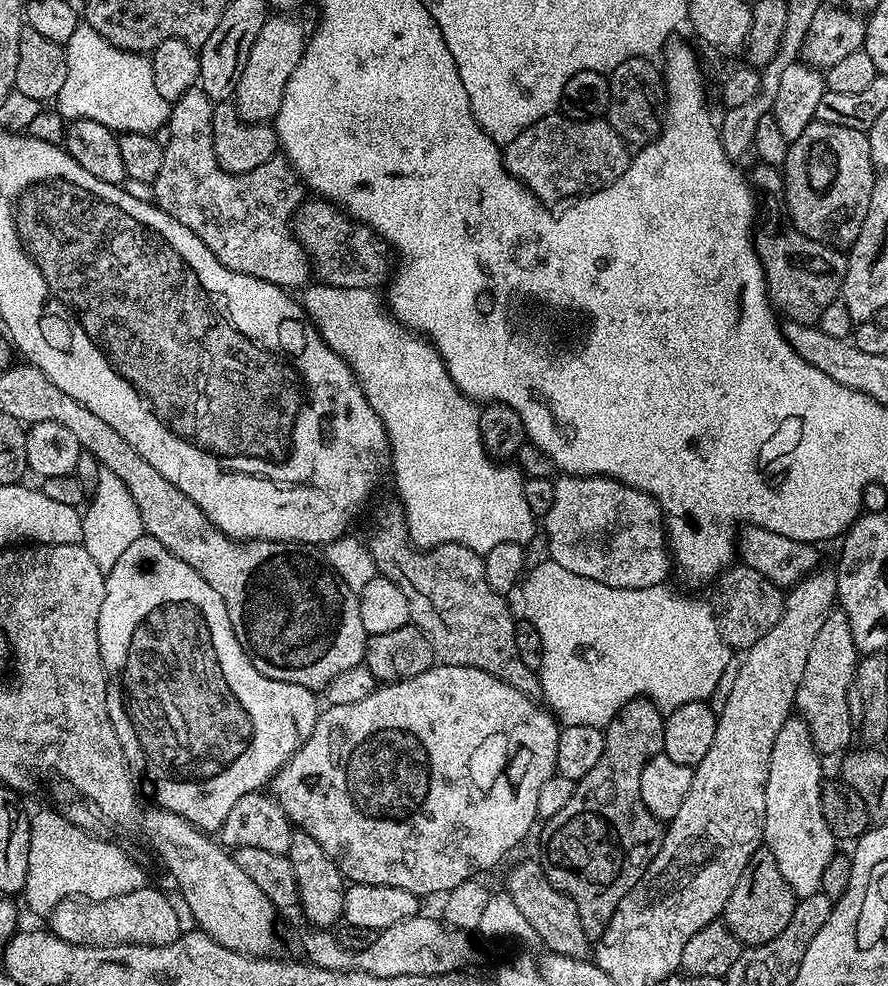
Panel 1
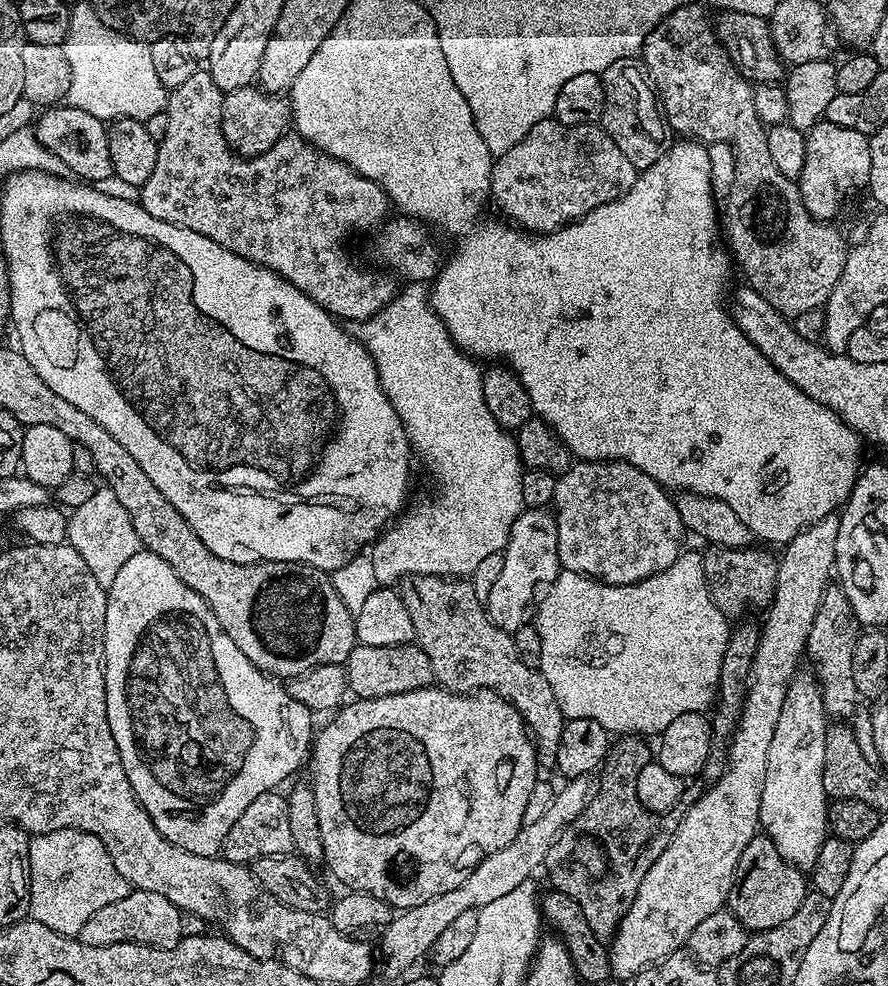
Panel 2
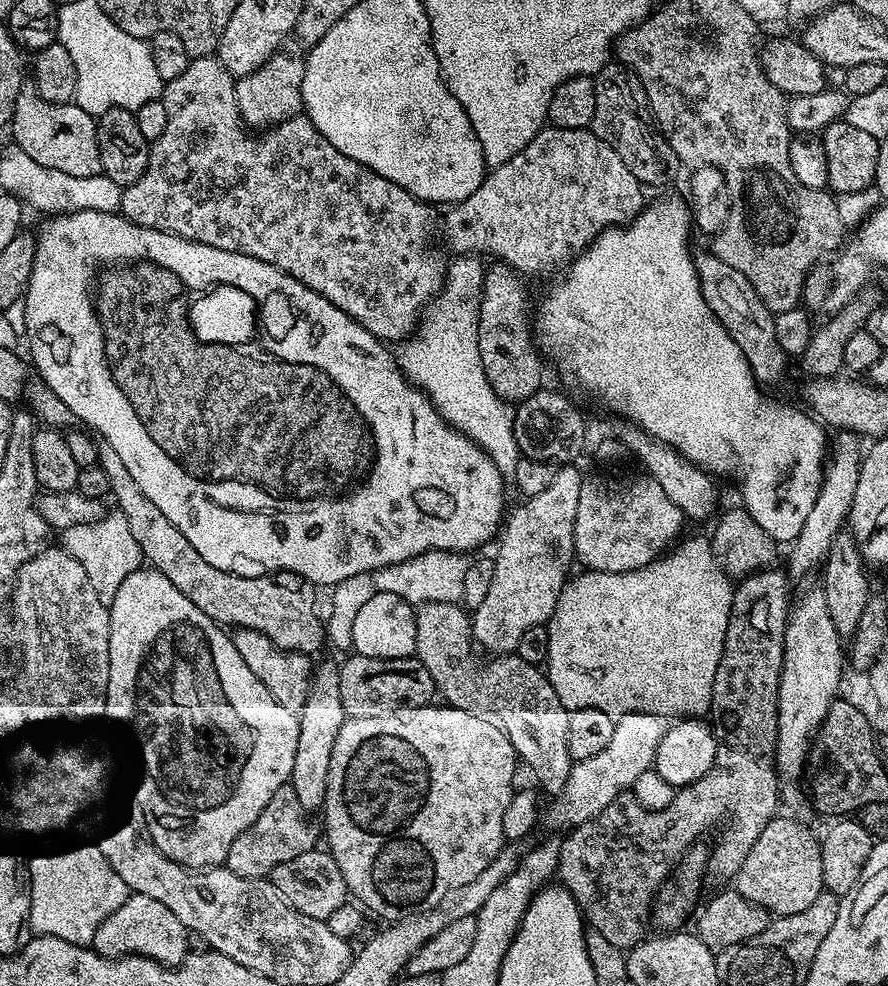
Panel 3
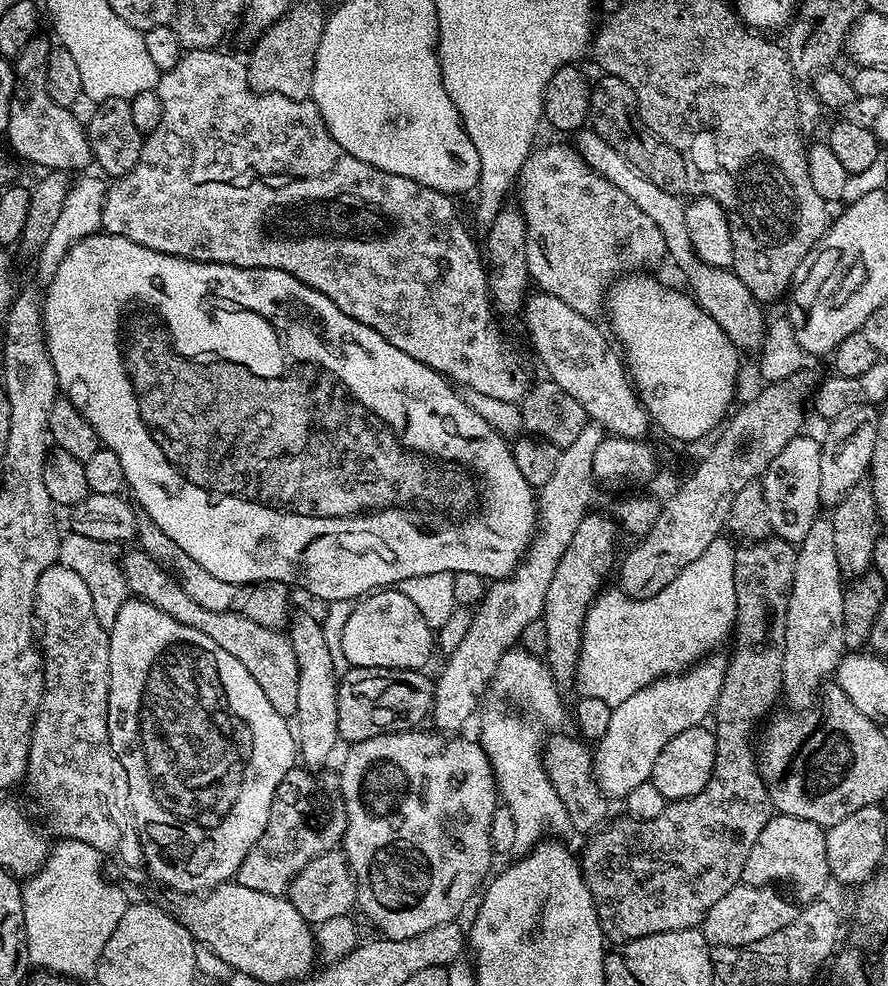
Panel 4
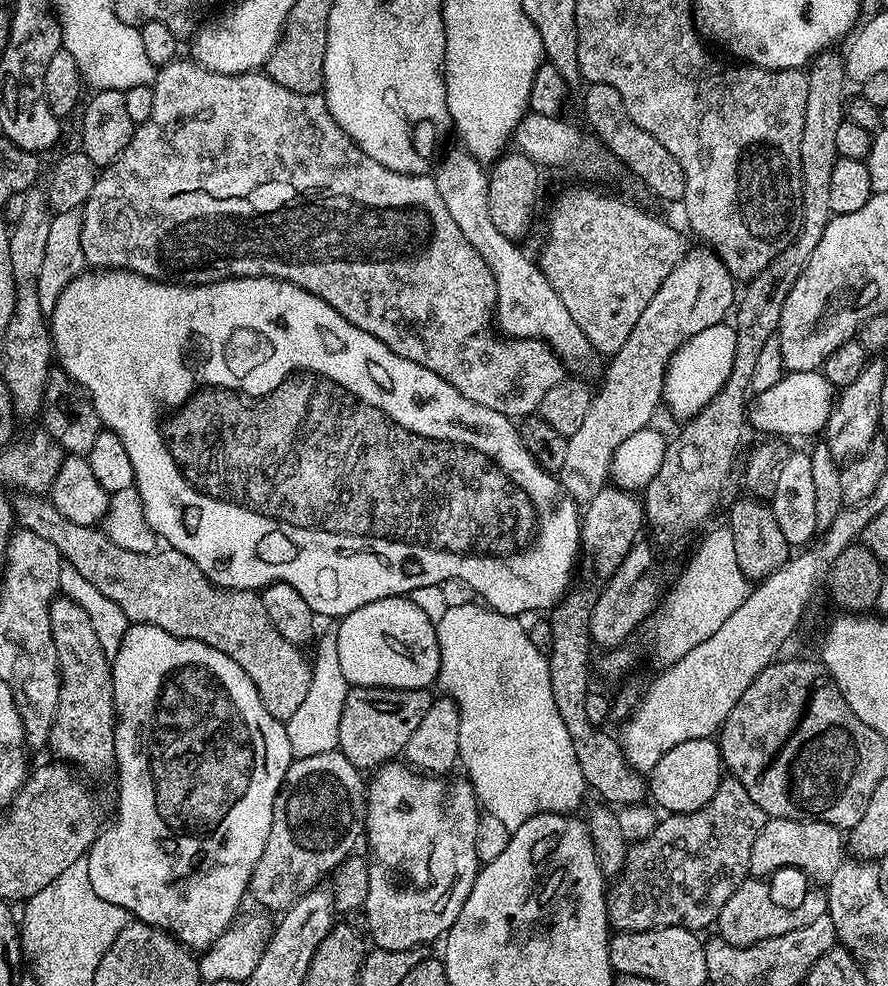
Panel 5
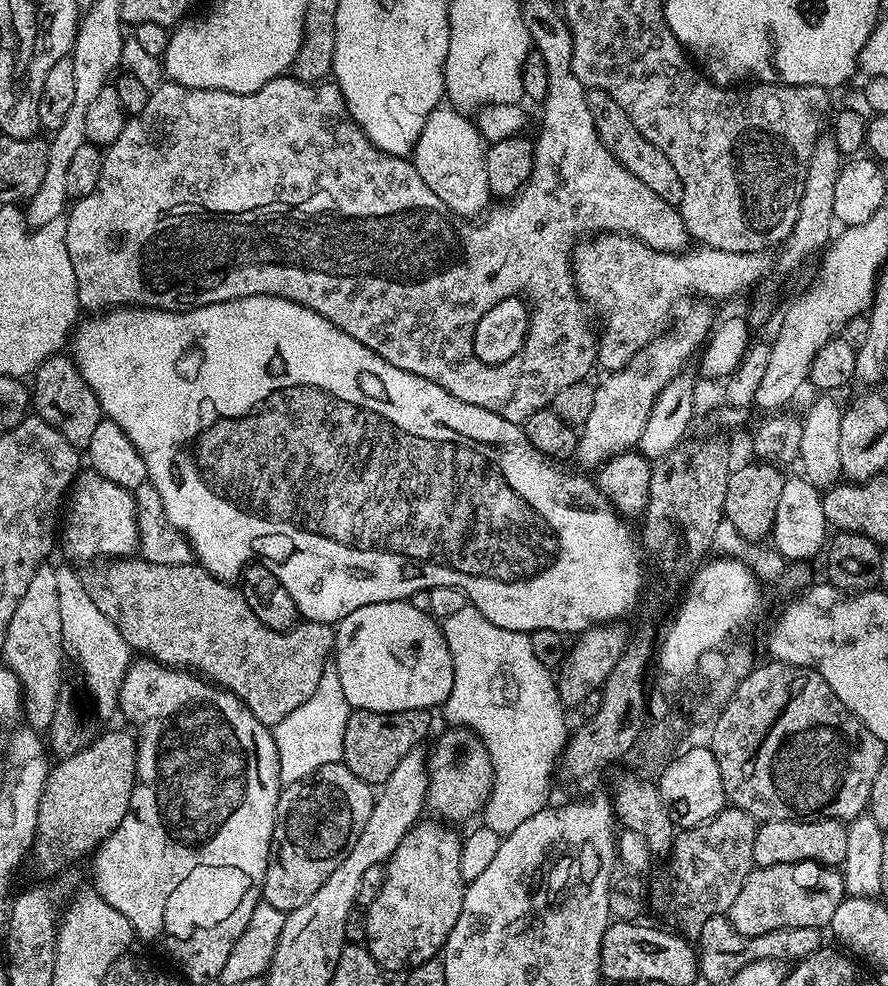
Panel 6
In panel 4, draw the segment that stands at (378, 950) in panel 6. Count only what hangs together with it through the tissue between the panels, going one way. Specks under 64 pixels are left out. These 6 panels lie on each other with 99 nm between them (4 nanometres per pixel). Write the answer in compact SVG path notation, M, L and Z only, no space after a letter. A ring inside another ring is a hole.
M424 730L387 732L381 736L366 738L347 749L349 752L345 754L340 768L338 767L340 789L346 806L346 830L342 851L344 857L348 859L352 877L356 879L356 903L359 911L364 911L372 919L373 926L378 930L377 933L394 940L414 938L415 935L423 934L426 930L434 930L436 926L455 921L459 917L459 912L468 903L469 905L473 903L474 897L481 891L482 885L493 871L494 853L490 842L490 822L493 821L494 810L498 807L498 789L496 775L492 773L492 763L488 760L484 747L475 739L456 740L460 738L445 738L435 731L432 731L433 733L420 731Z

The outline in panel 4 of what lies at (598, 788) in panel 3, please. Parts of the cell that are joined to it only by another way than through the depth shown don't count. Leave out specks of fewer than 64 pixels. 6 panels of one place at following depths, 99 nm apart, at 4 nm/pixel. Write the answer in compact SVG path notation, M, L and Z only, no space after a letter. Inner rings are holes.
M712 654L675 676L660 677L650 686L638 690L638 694L630 694L626 702L613 707L610 727L594 748L596 785L605 796L623 798L634 790L634 786L651 781L654 762L658 754L662 754L662 746L666 746L674 734L682 734L682 730L701 727L707 721L704 719L715 713L727 669L727 659Z

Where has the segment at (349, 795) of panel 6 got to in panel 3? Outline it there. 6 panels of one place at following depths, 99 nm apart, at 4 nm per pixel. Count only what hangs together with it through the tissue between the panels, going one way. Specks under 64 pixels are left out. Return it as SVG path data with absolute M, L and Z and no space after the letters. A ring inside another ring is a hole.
M291 783L284 784L274 790L270 802L266 802L266 810L262 810L255 822L234 840L226 867L242 878L262 880L271 877L274 866L282 866L282 862L290 862L290 858L298 858L298 854L306 854L317 847L318 828L312 825L312 820L302 802L298 802L298 794L294 794Z

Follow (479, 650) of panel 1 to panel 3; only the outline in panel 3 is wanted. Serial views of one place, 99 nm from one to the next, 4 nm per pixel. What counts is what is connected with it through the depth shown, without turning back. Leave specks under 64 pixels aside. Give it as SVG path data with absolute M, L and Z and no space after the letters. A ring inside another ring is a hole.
M430 602L429 604L419 605L415 609L416 614L416 651L414 653L416 659L422 662L422 666L426 666L426 670L430 670L430 678L434 678L436 683L437 693L442 697L451 707L461 708L467 712L477 713L490 722L494 722L505 734L506 738L510 738L510 742L514 746L516 755L518 757L519 763L524 764L526 767L532 771L532 776L545 788L546 791L552 792L551 794L559 794L560 791L566 786L566 780L570 778L570 770L573 766L572 755L570 754L570 745L568 743L568 723L570 723L570 718L568 713L570 709L566 706L562 706L562 702L558 698L558 694L554 694L554 686L550 686L547 675L537 665L531 664L530 662L522 662L522 658L515 654L500 654L495 658L484 658L488 660L480 661L476 660L476 656L472 653L472 648L474 649L474 641L472 638L472 622L469 613L465 611L459 603L451 604L450 602Z

